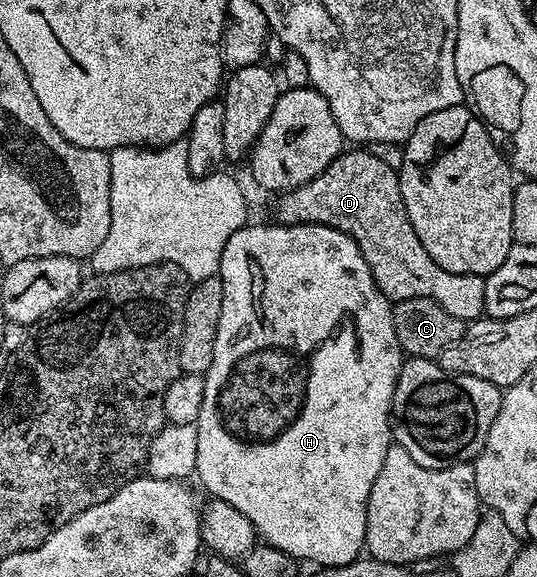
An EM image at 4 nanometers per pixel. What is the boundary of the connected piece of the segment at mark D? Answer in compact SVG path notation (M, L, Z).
M354 146L351 149L351 152L339 152L338 157L320 175L304 182L304 186L281 193L277 197L278 205L274 208L273 219L280 224L327 224L329 228L335 228L351 236L356 246L360 246L360 254L364 254L364 262L368 262L368 270L372 270L376 286L391 302L426 296L444 306L444 310L448 310L452 318L460 318L464 322L483 319L486 311L485 279L472 274L452 274L436 266L428 250L424 250L424 242L420 242L420 238L416 238L416 230L412 230L412 222L404 210L396 169L388 166L365 147Z

